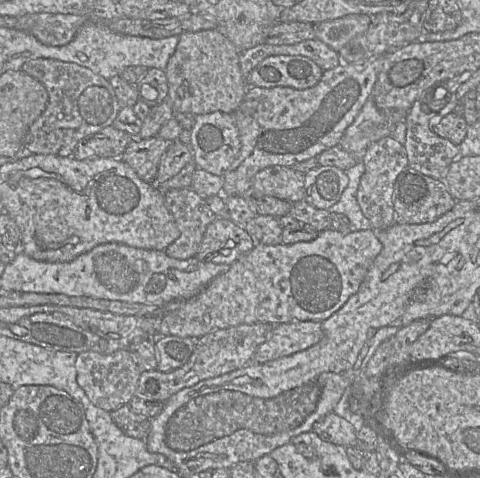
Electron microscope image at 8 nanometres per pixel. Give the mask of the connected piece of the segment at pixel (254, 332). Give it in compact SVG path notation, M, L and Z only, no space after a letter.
M254 323L207 333L195 340L195 346L191 356L181 367L170 372L161 372L156 369L142 371L136 394L149 400L167 401L181 389L242 368L251 362L251 358L257 348L269 338L272 328L273 326L268 323Z

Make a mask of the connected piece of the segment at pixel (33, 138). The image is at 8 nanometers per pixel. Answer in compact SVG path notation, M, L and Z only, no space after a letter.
M38 58L27 61L20 70L41 82L48 94L45 110L23 139L23 148L31 154L72 156L80 140L112 125L122 108L110 82L78 64Z

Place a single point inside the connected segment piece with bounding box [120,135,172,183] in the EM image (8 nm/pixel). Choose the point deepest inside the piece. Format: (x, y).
(143, 155)

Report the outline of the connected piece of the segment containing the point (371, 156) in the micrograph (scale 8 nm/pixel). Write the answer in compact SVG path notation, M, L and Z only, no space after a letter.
M390 136L381 138L367 148L362 156L362 163L364 173L357 190L357 202L363 215L371 222L373 229L382 230L395 222L394 184L398 175L408 167L404 146Z

